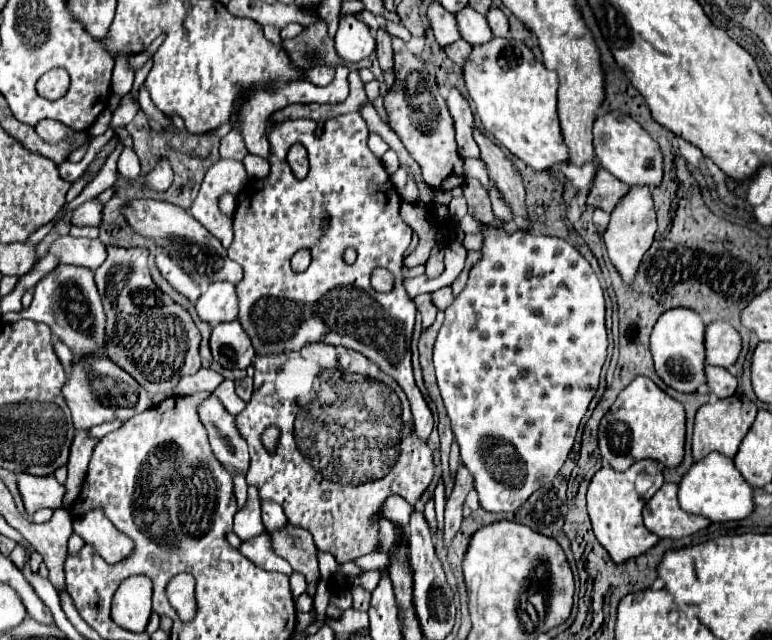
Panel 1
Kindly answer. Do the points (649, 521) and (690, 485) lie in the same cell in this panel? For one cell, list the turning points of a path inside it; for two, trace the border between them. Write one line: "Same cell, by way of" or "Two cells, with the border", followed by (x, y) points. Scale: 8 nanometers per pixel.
Two cells, with the border (678, 484), (677, 498), (679, 506), (688, 513), (694, 515), (702, 515), (703, 518), (711, 519), (711, 522)

